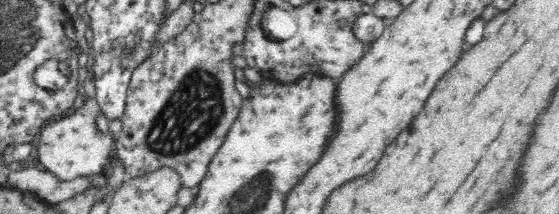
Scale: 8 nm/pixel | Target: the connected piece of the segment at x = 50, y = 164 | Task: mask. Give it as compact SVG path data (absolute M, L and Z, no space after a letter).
M88 98L71 117L43 126L36 147L40 166L56 175L60 181L70 181L80 176L101 176L112 155L112 139L106 139L106 135L96 129L96 116L100 111L97 100Z

